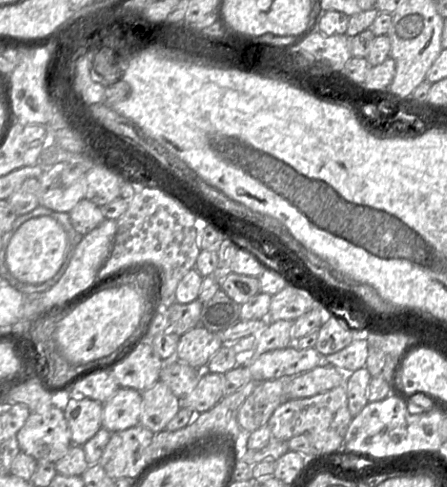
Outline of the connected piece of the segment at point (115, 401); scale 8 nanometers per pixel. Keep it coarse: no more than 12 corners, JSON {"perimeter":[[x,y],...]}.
{"perimeter":[[120,388],[103,404],[102,427],[139,425],[142,393]]}

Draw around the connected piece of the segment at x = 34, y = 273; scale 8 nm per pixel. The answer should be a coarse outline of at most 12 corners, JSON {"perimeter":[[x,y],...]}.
{"perimeter":[[51,216],[25,221],[6,248],[6,271],[37,285],[55,276],[67,234]]}

